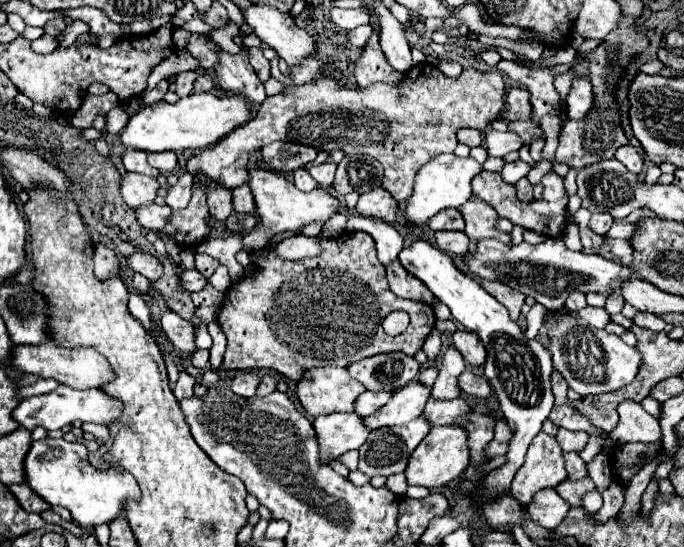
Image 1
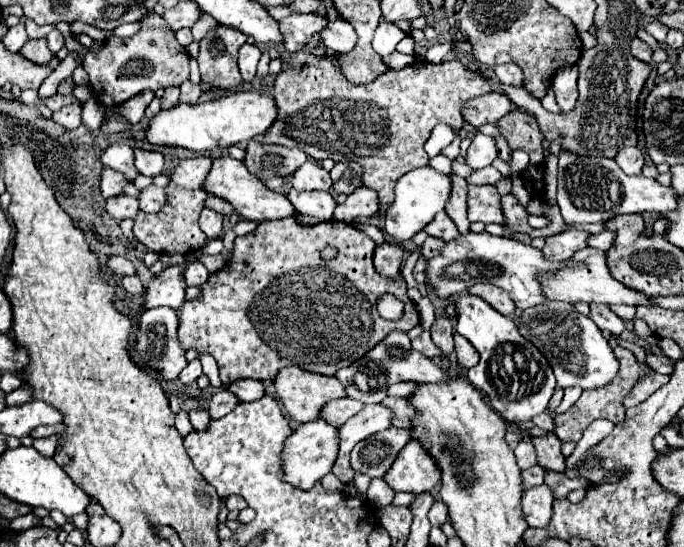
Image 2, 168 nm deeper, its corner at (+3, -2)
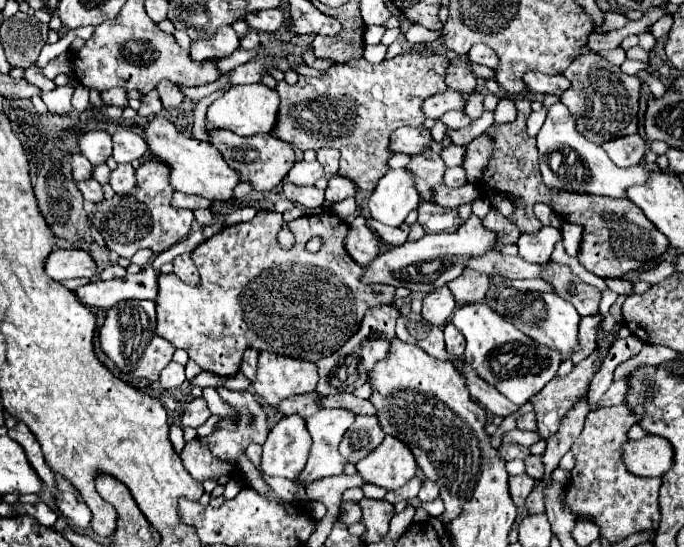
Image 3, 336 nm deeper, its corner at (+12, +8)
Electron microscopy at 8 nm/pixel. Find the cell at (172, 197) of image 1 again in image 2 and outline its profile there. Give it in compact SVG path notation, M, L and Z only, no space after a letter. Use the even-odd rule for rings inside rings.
M149 185L139 191L139 209L145 213L157 213L161 209L161 203L165 203L165 193L161 187Z

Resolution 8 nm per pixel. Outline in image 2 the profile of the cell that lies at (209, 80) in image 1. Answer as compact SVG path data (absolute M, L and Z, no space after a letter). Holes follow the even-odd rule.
M185 81L181 87L181 95L179 95L179 103L197 103L201 97L201 87L193 85L191 81Z

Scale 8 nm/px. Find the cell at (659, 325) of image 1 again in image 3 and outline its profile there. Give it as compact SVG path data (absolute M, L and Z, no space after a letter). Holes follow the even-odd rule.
M550 263L546 267L546 281L556 289L556 295L570 301L580 315L596 315L600 305L600 289L584 283L576 275L570 273L566 265Z

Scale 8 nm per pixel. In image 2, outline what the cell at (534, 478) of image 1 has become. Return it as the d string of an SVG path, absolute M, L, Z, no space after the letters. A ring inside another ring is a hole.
M535 465L531 469L525 469L523 471L523 487L529 489L529 487L535 487L535 485L541 485L543 477L545 477L545 469L541 469L539 465Z

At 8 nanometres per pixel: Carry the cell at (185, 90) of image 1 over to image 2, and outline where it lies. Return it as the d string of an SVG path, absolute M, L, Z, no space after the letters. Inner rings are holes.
M165 89L165 93L163 93L163 97L161 97L161 109L171 109L171 107L175 107L177 103L179 103L179 95L177 95L177 91L179 89Z

